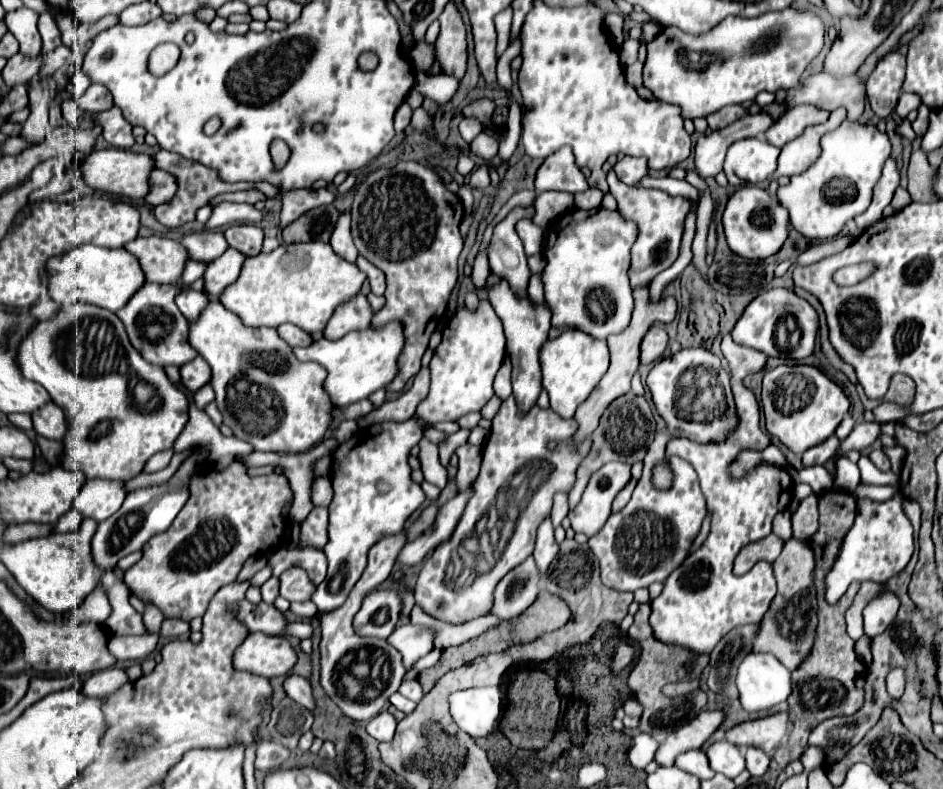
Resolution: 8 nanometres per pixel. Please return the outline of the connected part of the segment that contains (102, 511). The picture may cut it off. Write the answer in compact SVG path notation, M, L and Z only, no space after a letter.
M94 478L86 480L78 498L74 500L74 508L98 522L110 518L128 496L126 480L108 480L108 478Z

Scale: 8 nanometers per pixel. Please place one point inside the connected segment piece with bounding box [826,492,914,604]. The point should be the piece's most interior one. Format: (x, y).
(879, 545)

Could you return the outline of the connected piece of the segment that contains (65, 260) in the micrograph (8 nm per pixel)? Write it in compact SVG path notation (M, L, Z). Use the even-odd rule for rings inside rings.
M92 244L78 246L68 254L54 256L46 262L46 280L48 280L48 296L62 304L86 302L110 312L118 312L126 306L126 302L144 286L144 270L138 266L140 262L124 248L110 250Z

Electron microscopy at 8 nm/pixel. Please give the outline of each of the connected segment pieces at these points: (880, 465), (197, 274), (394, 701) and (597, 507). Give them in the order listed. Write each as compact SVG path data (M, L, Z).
M882 448L872 450L872 452L870 452L870 460L874 462L874 466L876 466L878 470L882 470L882 472L888 472L888 470L890 470L890 460L888 460L888 456L882 452Z
M190 260L190 262L186 264L186 270L184 270L184 274L182 274L182 280L180 280L180 282L186 282L186 286L190 286L190 284L192 284L192 282L196 282L198 278L202 278L204 268L206 268L206 264L196 262L196 260Z
M396 692L396 694L392 694L390 696L390 704L392 706L396 706L398 710L402 710L402 712L406 712L406 714L410 714L418 704L416 702L412 702L412 700L408 700L408 698L404 698L400 692Z
M608 462L590 476L580 504L570 510L568 518L574 532L594 536L612 512L616 494L628 484L630 466L622 462Z

